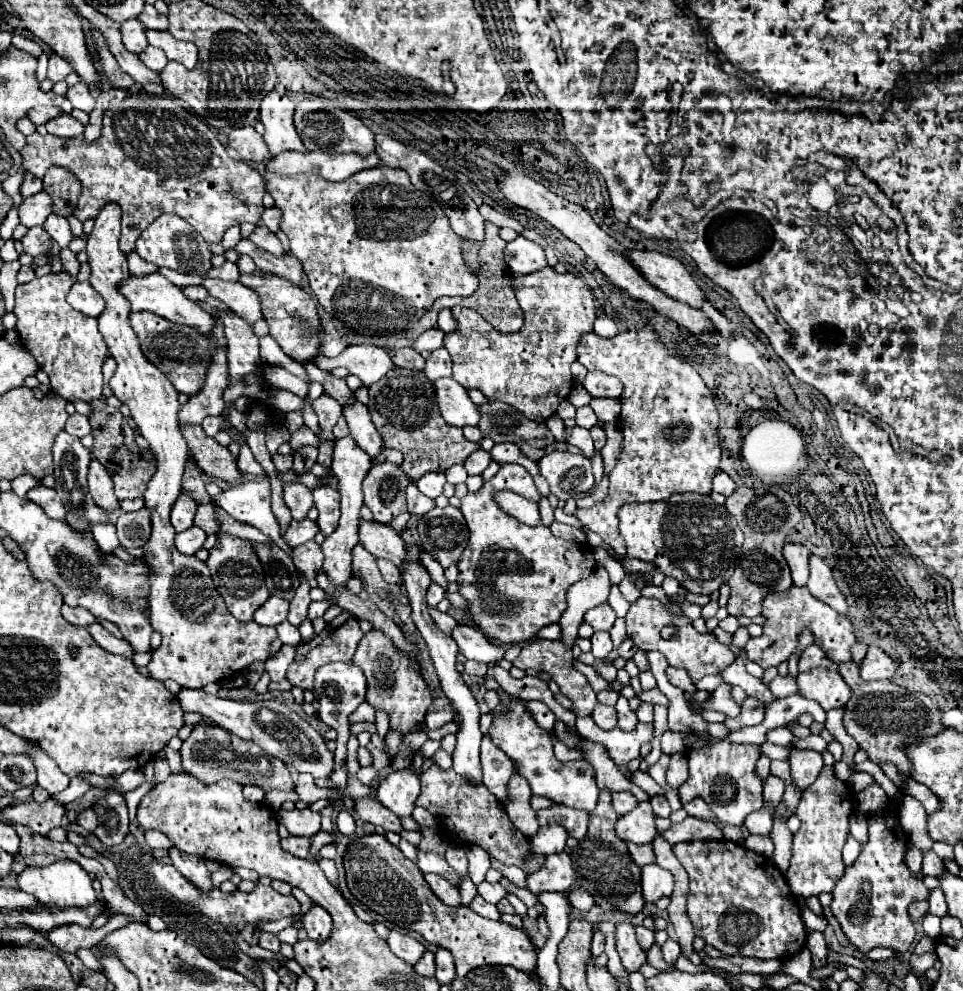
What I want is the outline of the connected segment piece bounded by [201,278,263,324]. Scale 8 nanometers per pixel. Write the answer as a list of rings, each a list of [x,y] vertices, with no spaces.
[[[205,278],[201,282],[201,286],[209,292],[211,298],[221,300],[227,308],[237,312],[249,324],[255,324],[257,320],[263,318],[257,292],[253,292],[247,286],[243,286],[241,282],[225,282],[225,280]]]

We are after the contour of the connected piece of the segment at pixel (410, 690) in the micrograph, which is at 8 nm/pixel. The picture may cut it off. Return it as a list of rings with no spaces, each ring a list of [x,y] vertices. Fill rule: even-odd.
[[[371,630],[363,636],[353,656],[353,664],[359,666],[367,678],[367,704],[389,714],[389,728],[401,734],[419,732],[425,724],[425,714],[433,702],[433,690],[423,678],[419,664],[411,660],[405,652],[399,652],[393,646],[391,638],[381,630]]]

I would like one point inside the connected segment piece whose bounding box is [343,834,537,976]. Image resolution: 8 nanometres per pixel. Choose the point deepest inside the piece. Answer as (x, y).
(378, 875)

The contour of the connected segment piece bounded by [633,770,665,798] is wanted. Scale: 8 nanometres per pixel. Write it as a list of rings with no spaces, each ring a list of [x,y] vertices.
[[[635,772],[635,776],[633,776],[633,784],[637,784],[643,792],[647,792],[649,794],[649,798],[653,798],[653,796],[665,796],[665,790],[649,776],[649,774],[643,774],[643,772]]]

